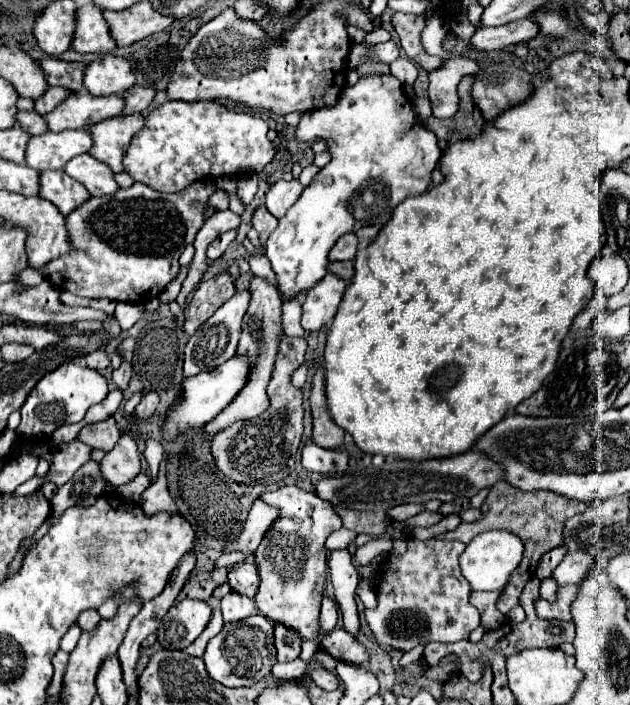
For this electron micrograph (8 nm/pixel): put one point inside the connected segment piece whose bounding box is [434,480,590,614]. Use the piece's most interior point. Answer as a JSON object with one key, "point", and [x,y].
{"point":[538,517]}

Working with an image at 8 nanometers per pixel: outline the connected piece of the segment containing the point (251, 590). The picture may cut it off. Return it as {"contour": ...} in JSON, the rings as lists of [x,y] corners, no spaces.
{"contour":[[[248,560],[240,566],[234,566],[228,572],[228,584],[232,586],[234,592],[240,592],[240,594],[254,598],[258,592],[258,586],[260,586],[260,574],[258,574],[256,562]]]}

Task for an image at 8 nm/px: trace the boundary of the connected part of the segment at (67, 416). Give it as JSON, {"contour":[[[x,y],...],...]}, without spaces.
{"contour":[[[78,362],[60,364],[56,370],[42,376],[38,380],[38,384],[32,388],[32,392],[28,394],[26,402],[20,408],[22,422],[16,428],[16,432],[24,438],[50,436],[56,428],[60,428],[64,424],[80,422],[84,418],[86,410],[92,404],[98,404],[100,400],[104,400],[106,394],[108,394],[108,384],[100,372],[96,372],[88,366],[82,366]]]}

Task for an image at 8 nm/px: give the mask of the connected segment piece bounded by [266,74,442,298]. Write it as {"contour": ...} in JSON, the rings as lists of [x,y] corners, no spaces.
{"contour":[[[368,74],[360,76],[354,86],[348,86],[340,94],[336,108],[302,114],[302,120],[294,130],[294,138],[298,142],[314,142],[318,138],[324,138],[332,160],[320,170],[318,176],[314,176],[312,184],[302,192],[302,196],[286,212],[286,216],[280,218],[278,228],[266,242],[266,254],[286,298],[294,298],[300,290],[310,290],[326,274],[328,252],[342,234],[356,232],[358,228],[370,224],[386,224],[394,208],[402,200],[420,196],[424,190],[428,190],[430,174],[436,168],[442,152],[438,148],[438,138],[434,136],[434,132],[428,132],[428,128],[416,120],[412,104],[400,102],[406,98],[408,96],[402,84],[392,74]]]}

